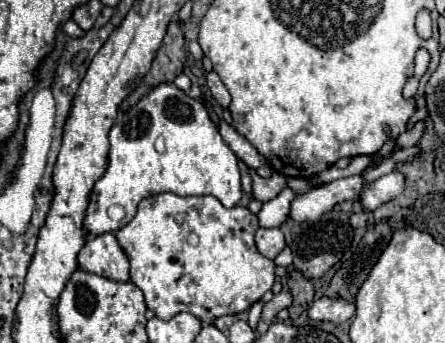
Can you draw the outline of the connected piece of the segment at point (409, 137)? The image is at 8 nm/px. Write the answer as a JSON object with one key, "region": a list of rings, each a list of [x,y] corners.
{"region":[[[425,121],[413,123],[411,129],[407,129],[405,133],[401,133],[401,135],[395,139],[395,151],[397,151],[397,149],[407,149],[407,147],[417,145],[417,143],[421,141],[423,133],[425,133]]]}

